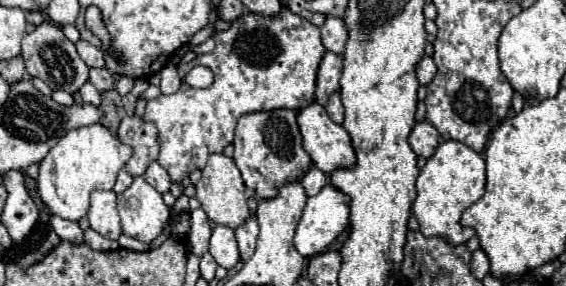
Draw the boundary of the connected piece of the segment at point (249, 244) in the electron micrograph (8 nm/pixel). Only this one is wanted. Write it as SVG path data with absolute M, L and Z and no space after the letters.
M249 217L245 225L241 225L239 229L235 229L237 235L237 245L239 245L239 253L241 253L241 261L249 261L249 257L255 251L255 241L259 235L259 227L257 227L257 219Z

